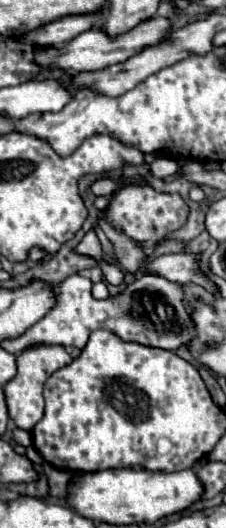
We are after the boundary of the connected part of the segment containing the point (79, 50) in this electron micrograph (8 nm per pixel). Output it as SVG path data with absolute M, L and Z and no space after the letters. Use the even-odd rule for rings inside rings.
M152 17L140 25L136 25L132 31L118 35L118 37L108 37L102 29L90 29L80 33L78 37L74 37L72 41L68 41L64 47L60 49L48 49L48 51L36 51L36 63L42 67L56 67L56 69L64 69L70 73L80 73L80 71L94 71L94 69L104 69L108 65L114 63L122 63L128 57L136 55L140 49L144 49L146 45L154 45L158 43L162 37L166 37L170 31L170 23L168 19L162 17Z

